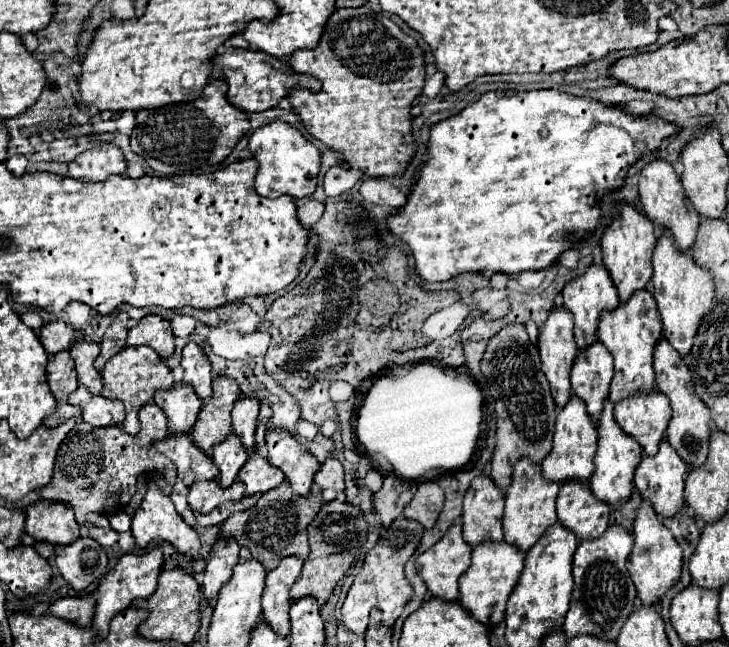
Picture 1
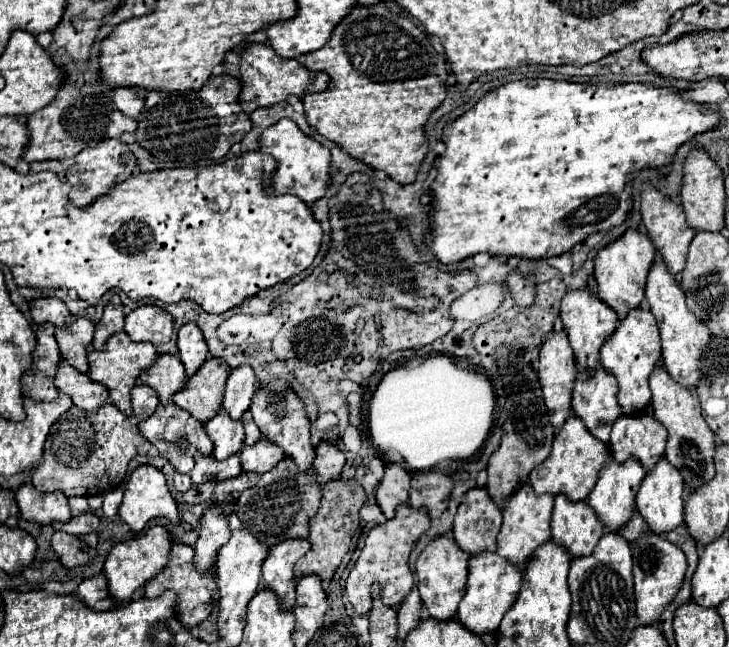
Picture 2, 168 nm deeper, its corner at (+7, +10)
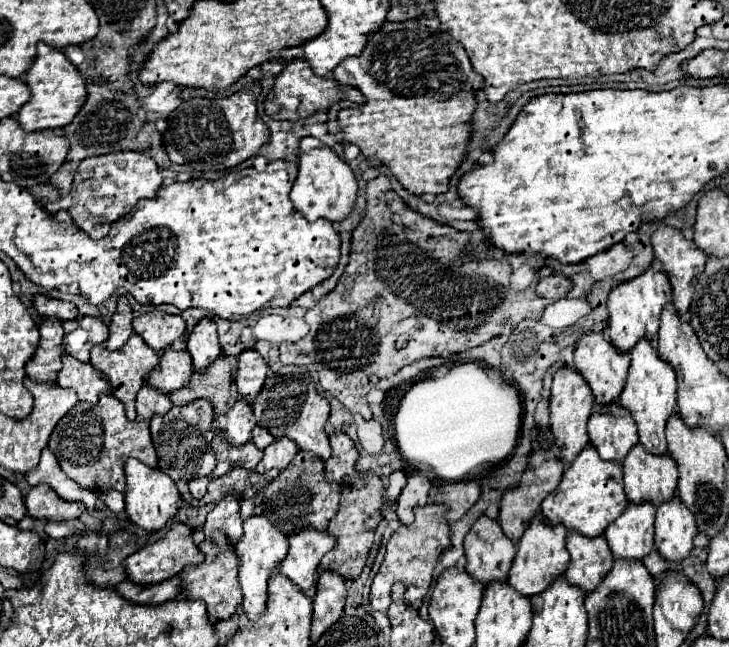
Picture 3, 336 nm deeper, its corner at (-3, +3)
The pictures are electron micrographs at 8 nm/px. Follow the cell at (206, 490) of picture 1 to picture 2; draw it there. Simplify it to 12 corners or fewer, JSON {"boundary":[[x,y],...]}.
{"boundary":[[197,453],[191,479],[211,479],[213,459]]}

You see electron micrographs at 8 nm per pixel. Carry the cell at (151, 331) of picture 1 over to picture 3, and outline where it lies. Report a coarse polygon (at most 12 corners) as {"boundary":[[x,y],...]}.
{"boundary":[[163,312],[133,320],[155,352],[185,332],[185,320]]}

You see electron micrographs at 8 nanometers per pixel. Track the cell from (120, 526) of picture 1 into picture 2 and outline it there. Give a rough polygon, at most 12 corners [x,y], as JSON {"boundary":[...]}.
{"boundary":[[113,489],[103,495],[103,515],[109,519],[117,517],[121,489]]}

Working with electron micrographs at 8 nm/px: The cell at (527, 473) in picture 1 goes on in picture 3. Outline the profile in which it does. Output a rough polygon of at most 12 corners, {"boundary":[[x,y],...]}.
{"boundary":[[535,514],[507,578],[523,596],[565,572],[563,524]]}

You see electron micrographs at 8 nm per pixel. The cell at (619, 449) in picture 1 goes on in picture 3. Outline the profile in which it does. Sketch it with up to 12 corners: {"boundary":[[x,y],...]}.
{"boundary":[[627,502],[605,528],[613,556],[643,560],[655,506]]}

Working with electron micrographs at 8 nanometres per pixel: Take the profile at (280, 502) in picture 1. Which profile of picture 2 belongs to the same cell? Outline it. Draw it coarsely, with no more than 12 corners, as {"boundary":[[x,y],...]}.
{"boundary":[[291,457],[241,493],[235,513],[273,547],[307,537],[321,487]]}

